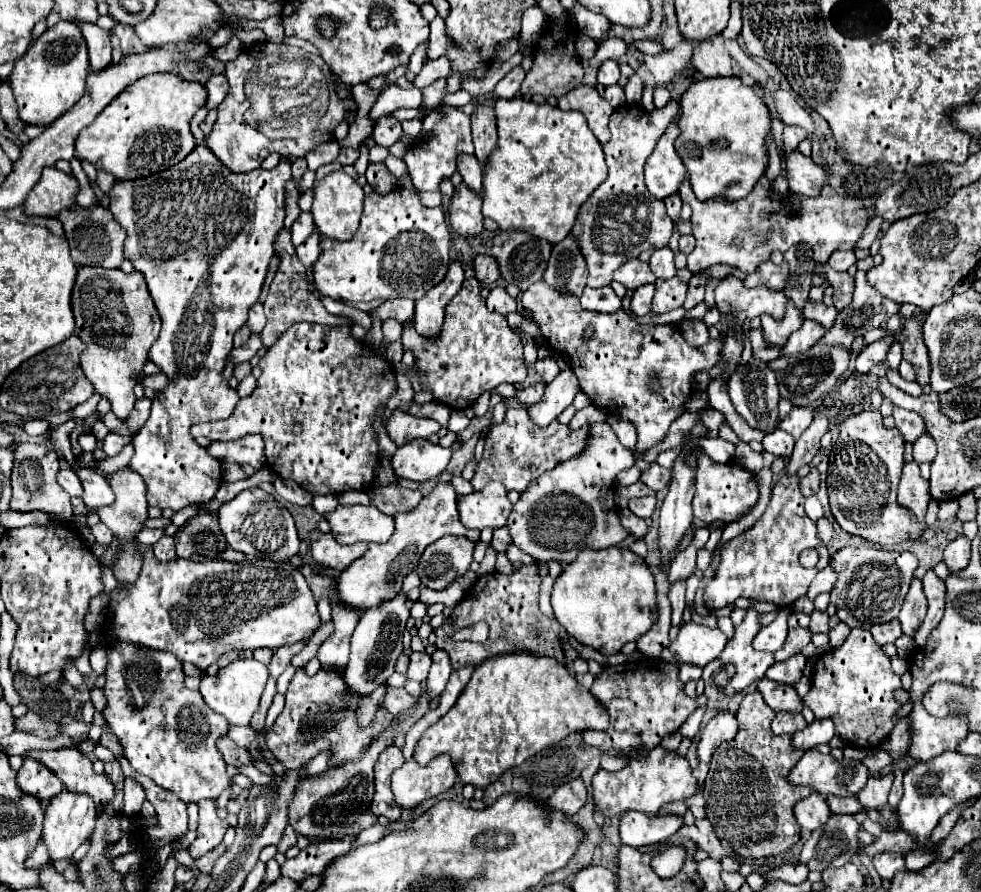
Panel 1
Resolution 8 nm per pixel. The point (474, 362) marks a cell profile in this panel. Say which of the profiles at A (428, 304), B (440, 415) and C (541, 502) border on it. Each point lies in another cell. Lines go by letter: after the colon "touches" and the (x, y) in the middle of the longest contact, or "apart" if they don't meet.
A: touches (443, 318)
B: touches (443, 403)
C: apart

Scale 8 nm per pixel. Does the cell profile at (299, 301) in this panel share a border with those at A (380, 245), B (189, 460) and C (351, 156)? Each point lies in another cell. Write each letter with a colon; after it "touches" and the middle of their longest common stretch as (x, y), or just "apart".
A: touches (311, 285)
B: touches (274, 239)
C: apart

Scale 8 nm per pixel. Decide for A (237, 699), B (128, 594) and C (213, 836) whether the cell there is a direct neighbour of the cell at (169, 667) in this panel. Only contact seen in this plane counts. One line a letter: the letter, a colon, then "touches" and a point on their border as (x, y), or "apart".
A: touches (213, 709)
B: touches (148, 647)
C: touches (206, 798)

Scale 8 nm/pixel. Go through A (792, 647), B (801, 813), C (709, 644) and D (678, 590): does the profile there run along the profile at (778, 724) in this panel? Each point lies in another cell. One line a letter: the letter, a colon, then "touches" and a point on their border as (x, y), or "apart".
A: apart
B: apart
C: apart
D: apart

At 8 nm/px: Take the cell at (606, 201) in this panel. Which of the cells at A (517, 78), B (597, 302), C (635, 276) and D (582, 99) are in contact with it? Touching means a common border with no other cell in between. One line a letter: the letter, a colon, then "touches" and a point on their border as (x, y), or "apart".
A: apart
B: touches (598, 287)
C: touches (621, 265)
D: touches (609, 128)

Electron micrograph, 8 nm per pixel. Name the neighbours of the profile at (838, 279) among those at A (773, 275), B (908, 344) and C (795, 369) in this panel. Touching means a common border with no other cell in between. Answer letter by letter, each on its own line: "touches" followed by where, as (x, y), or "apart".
A: apart
B: apart
C: touches (852, 296)

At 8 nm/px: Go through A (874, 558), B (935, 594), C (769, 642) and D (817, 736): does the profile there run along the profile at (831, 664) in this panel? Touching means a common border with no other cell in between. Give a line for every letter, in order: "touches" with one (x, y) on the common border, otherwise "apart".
A: touches (860, 627)
B: apart
C: apart
D: touches (831, 721)

